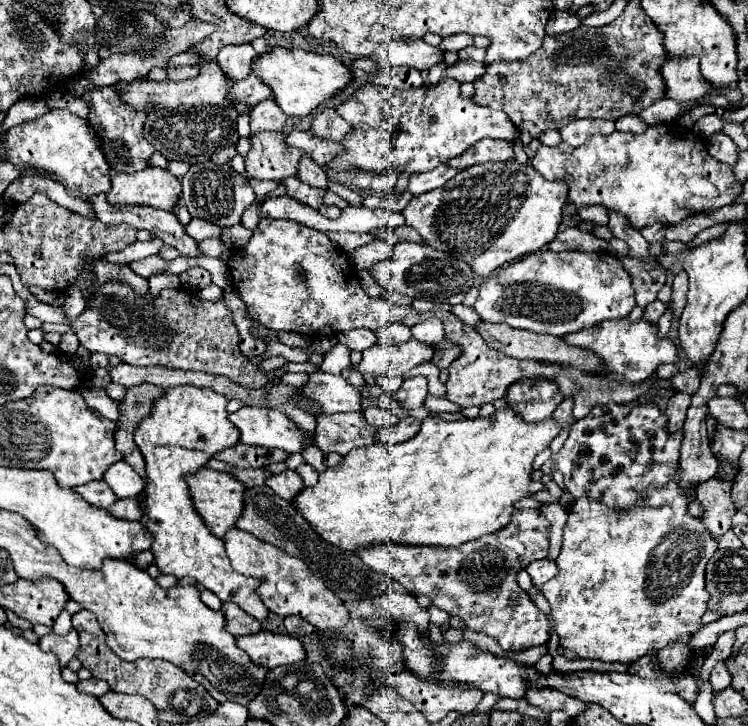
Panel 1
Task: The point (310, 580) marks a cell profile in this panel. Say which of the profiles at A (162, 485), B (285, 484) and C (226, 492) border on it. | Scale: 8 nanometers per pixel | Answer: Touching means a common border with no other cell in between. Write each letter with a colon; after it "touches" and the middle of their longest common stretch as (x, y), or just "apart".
A: touches (246, 575)
B: apart
C: touches (227, 530)

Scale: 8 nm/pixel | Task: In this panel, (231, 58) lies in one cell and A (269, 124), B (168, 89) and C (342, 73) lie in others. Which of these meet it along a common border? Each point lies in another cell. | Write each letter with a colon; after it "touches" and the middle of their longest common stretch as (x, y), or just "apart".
A: apart
B: touches (222, 72)
C: touches (251, 61)

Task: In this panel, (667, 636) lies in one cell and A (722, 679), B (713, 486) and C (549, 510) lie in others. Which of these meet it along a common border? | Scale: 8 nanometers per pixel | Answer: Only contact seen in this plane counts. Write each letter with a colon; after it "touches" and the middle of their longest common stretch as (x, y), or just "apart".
A: apart
B: touches (707, 529)
C: touches (562, 534)

